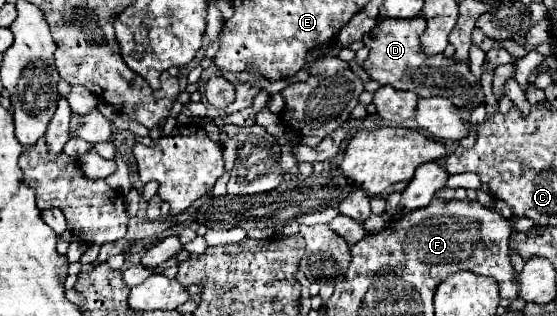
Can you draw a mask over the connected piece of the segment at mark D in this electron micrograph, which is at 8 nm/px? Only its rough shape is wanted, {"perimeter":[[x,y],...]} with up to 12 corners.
{"perimeter":[[378,19],[362,37],[380,85],[486,103],[470,67],[426,57],[424,19]]}

